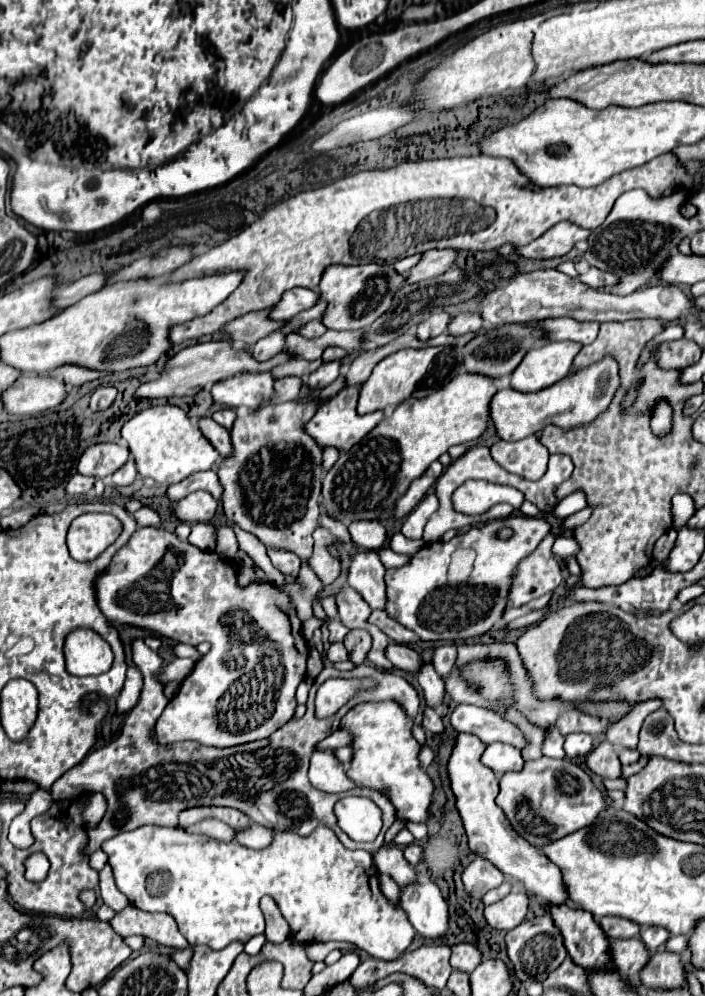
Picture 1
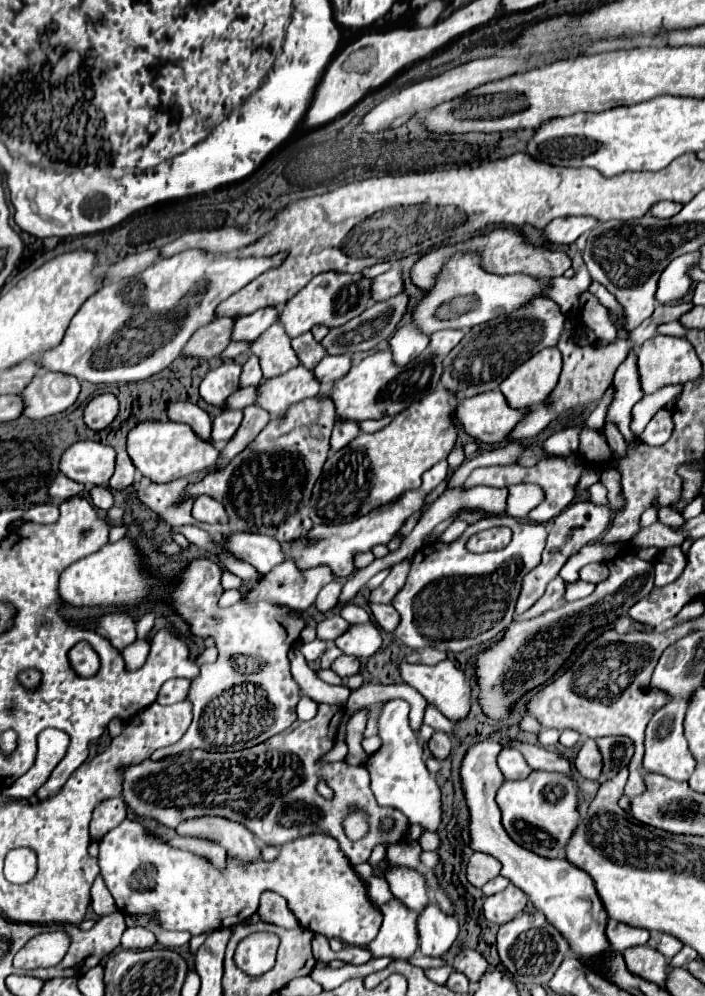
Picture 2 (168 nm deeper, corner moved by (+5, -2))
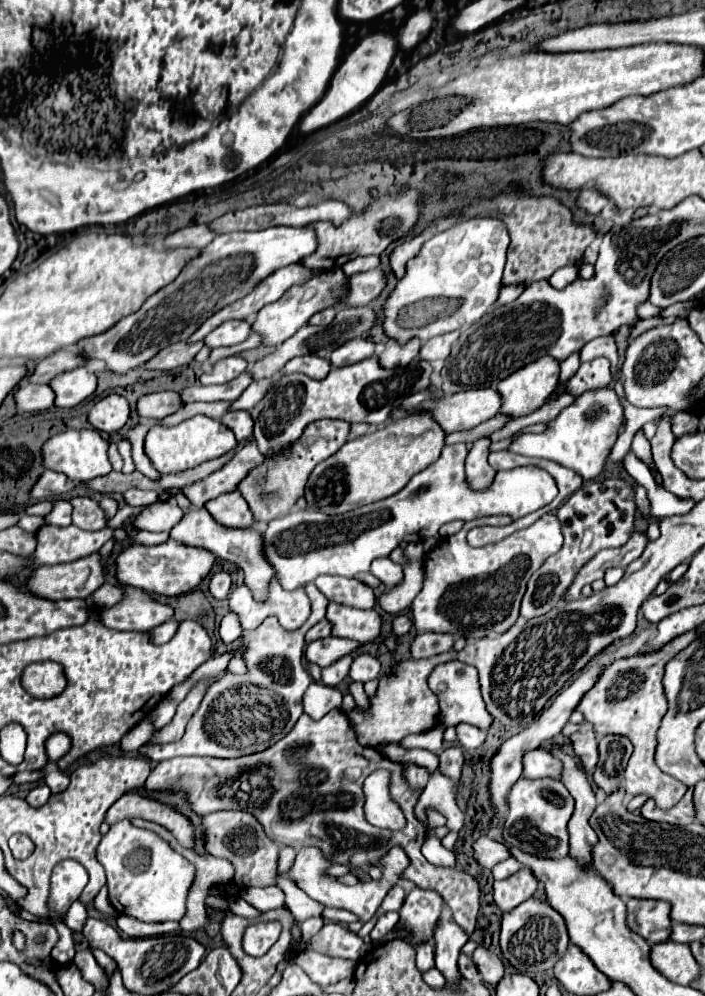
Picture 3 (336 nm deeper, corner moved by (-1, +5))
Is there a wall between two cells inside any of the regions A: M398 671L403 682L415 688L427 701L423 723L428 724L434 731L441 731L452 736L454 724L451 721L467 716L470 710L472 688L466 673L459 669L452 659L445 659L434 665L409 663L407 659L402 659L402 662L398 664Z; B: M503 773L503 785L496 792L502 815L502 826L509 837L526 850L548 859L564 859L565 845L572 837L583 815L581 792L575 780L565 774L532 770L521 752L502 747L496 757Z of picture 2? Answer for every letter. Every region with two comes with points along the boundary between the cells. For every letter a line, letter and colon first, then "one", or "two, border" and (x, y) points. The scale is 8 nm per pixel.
A: two, border (427, 703), (433, 704), (450, 721)
B: two, border (532, 771), (520, 779), (504, 780)

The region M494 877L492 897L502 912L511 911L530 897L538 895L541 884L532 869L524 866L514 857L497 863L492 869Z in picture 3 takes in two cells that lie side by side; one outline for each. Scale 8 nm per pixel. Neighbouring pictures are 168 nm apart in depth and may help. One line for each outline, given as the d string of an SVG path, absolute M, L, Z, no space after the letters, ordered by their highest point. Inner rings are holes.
M509 856L508 859L503 860L502 862L497 863L492 869L492 875L494 880L503 880L511 875L517 873L519 869L524 867L524 865L517 861L514 857Z
M524 866L507 879L494 880L492 897L499 910L511 911L526 899L537 896L537 887L540 891L541 884L537 876L533 874L532 869Z

